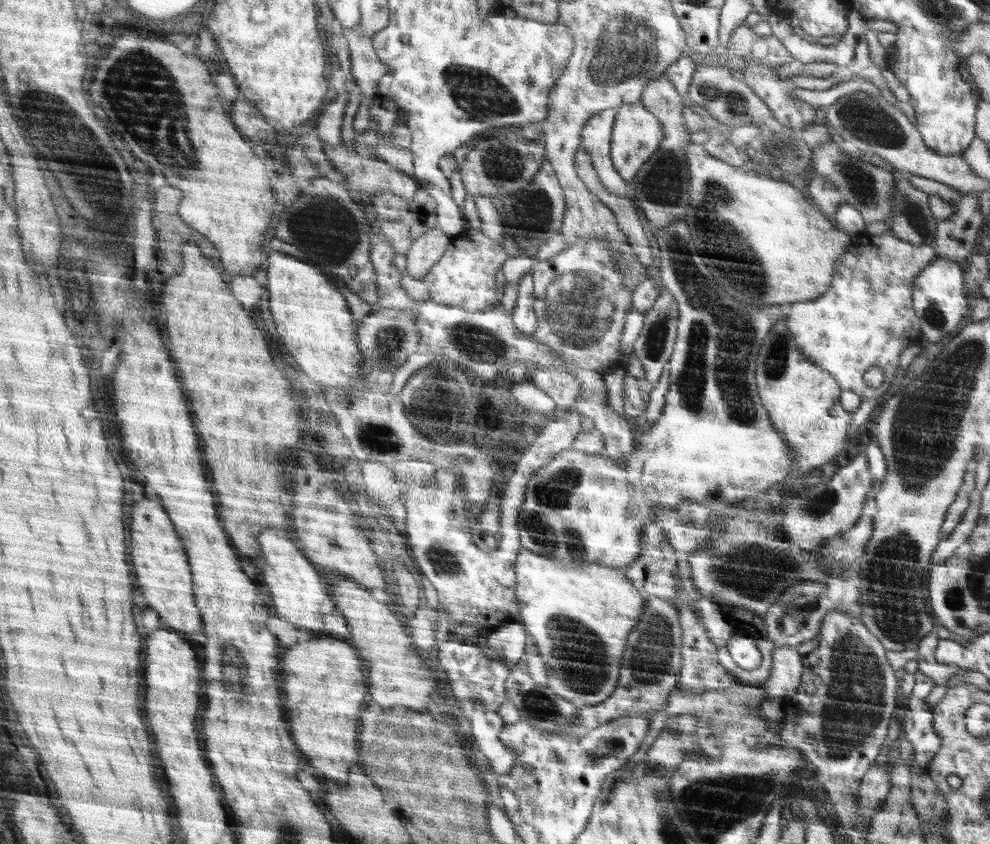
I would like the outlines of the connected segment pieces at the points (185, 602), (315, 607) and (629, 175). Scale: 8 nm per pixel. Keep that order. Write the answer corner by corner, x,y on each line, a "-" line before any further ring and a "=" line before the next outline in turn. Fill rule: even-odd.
142,500
134,506
134,534
132,538
132,554
140,586
148,602
158,610
166,624
182,632
206,632
202,610
196,604
196,584
194,584
194,570
190,564
188,550
182,542
182,536
176,530
176,524
168,516
166,508
152,500
=
264,530
264,560
266,560
266,570
264,570
264,582
268,584
274,600
276,614
288,622
292,622
296,628
306,628
306,630
322,630
324,628
324,614
334,612
334,598
326,592
328,586
322,584
316,568
302,556
298,548
286,538
276,536
274,530
=
638,101
622,105
616,113
615,126
611,136
611,162
614,164
615,170
626,182
634,180
638,170
658,150
662,138
664,138
664,131
662,131
660,119
648,111
644,103

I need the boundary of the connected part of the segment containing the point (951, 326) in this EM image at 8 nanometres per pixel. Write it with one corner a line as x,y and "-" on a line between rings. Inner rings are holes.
933,258
916,275
915,290
916,314
920,316
920,326
923,326
922,332
928,337
924,343
938,344
938,340
942,340
944,336
948,336
948,334
954,336
954,332
958,333
960,322
966,316
968,304
966,304
966,296
964,296
962,270
956,261

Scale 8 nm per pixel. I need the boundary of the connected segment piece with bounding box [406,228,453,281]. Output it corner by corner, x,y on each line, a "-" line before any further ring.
430,229
416,238
406,254
406,271
413,280
421,280
442,258
453,238
440,229

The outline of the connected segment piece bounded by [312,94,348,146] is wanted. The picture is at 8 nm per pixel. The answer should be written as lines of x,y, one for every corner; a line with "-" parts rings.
338,94
328,106
324,107
324,112
318,116
317,125
312,127
316,132
317,139
322,143
336,146
341,142
342,119
344,118
344,107
348,103
347,97

